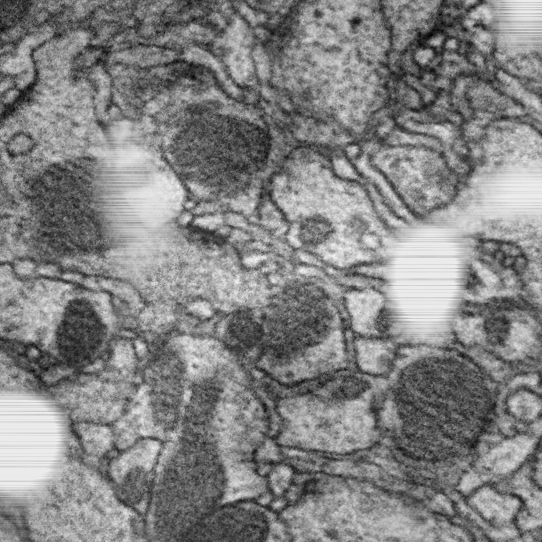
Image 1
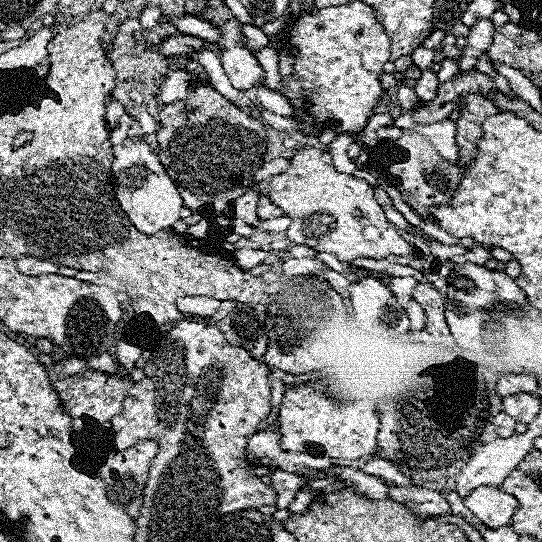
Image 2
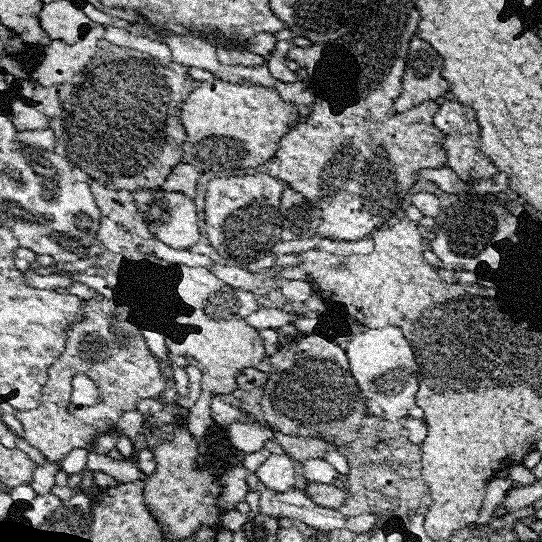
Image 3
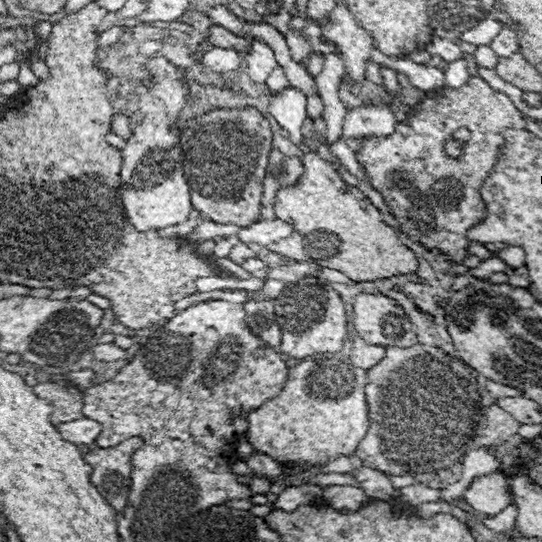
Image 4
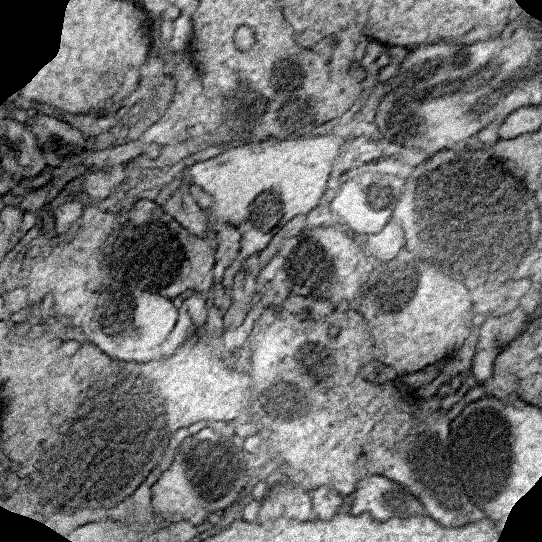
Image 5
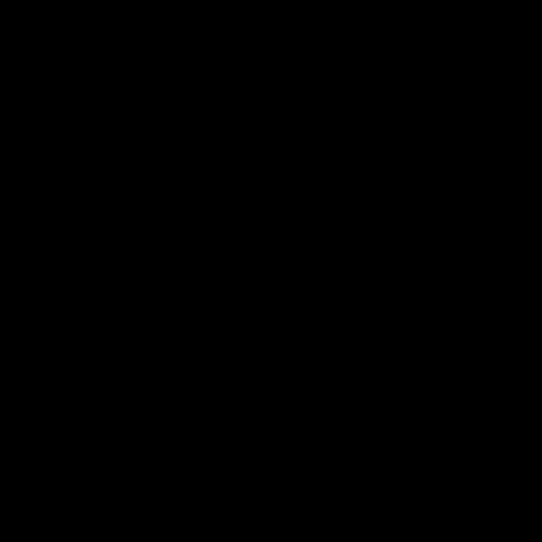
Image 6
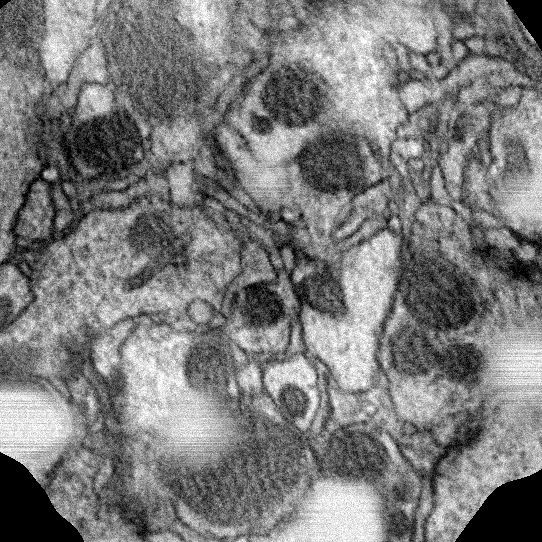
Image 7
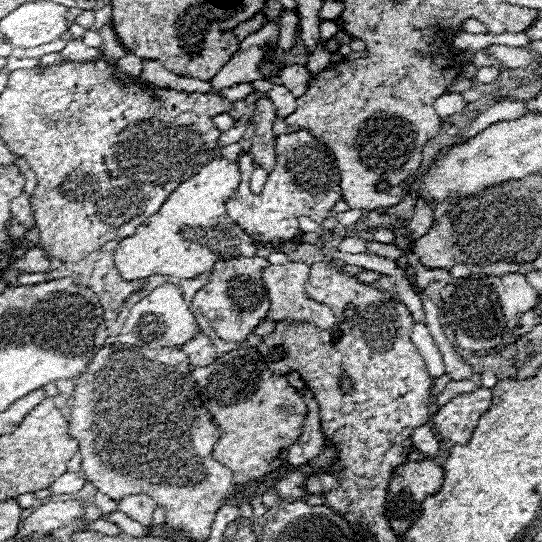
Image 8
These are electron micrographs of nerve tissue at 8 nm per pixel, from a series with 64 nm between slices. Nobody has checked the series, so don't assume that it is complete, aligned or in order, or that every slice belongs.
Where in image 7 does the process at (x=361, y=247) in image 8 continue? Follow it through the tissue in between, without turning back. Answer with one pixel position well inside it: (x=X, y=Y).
(x=238, y=192)

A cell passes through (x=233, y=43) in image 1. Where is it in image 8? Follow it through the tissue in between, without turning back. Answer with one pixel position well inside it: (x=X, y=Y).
(x=284, y=103)

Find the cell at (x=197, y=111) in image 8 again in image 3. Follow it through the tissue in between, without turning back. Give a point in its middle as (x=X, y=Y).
(x=108, y=346)

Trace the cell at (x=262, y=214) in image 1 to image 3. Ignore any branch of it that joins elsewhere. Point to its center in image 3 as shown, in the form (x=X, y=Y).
(x=269, y=336)

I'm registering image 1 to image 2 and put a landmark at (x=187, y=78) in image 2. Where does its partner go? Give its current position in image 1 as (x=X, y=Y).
(x=191, y=82)

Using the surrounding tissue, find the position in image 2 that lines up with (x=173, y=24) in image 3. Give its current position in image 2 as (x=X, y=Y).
(x=391, y=515)

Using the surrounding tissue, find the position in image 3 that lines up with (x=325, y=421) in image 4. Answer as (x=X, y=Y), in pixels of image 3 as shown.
(x=230, y=114)

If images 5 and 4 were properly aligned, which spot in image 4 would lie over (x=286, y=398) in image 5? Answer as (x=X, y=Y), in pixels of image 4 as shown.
(x=170, y=351)

